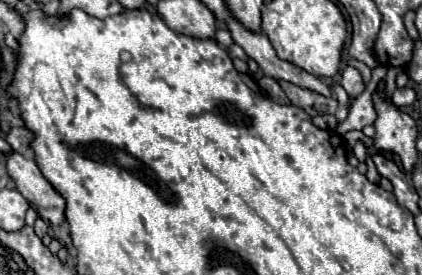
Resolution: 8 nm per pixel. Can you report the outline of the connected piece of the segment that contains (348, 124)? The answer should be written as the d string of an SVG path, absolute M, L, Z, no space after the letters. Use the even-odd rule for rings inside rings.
M381 65L372 70L372 76L370 82L366 85L364 93L360 93L352 105L350 105L350 111L348 111L348 117L338 123L336 131L340 135L348 133L348 131L360 131L364 129L366 125L372 125L376 121L376 109L374 109L374 101L372 101L372 94L375 91L378 84L385 79L387 74L387 68Z

